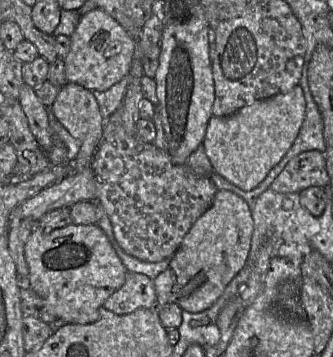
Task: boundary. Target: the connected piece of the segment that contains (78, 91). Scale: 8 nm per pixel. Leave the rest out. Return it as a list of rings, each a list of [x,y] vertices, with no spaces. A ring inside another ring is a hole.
[[[67,83],[61,87],[57,98],[51,105],[51,110],[69,133],[81,141],[80,150],[72,162],[74,173],[91,167],[94,154],[103,137],[105,122],[93,92],[76,83]]]

